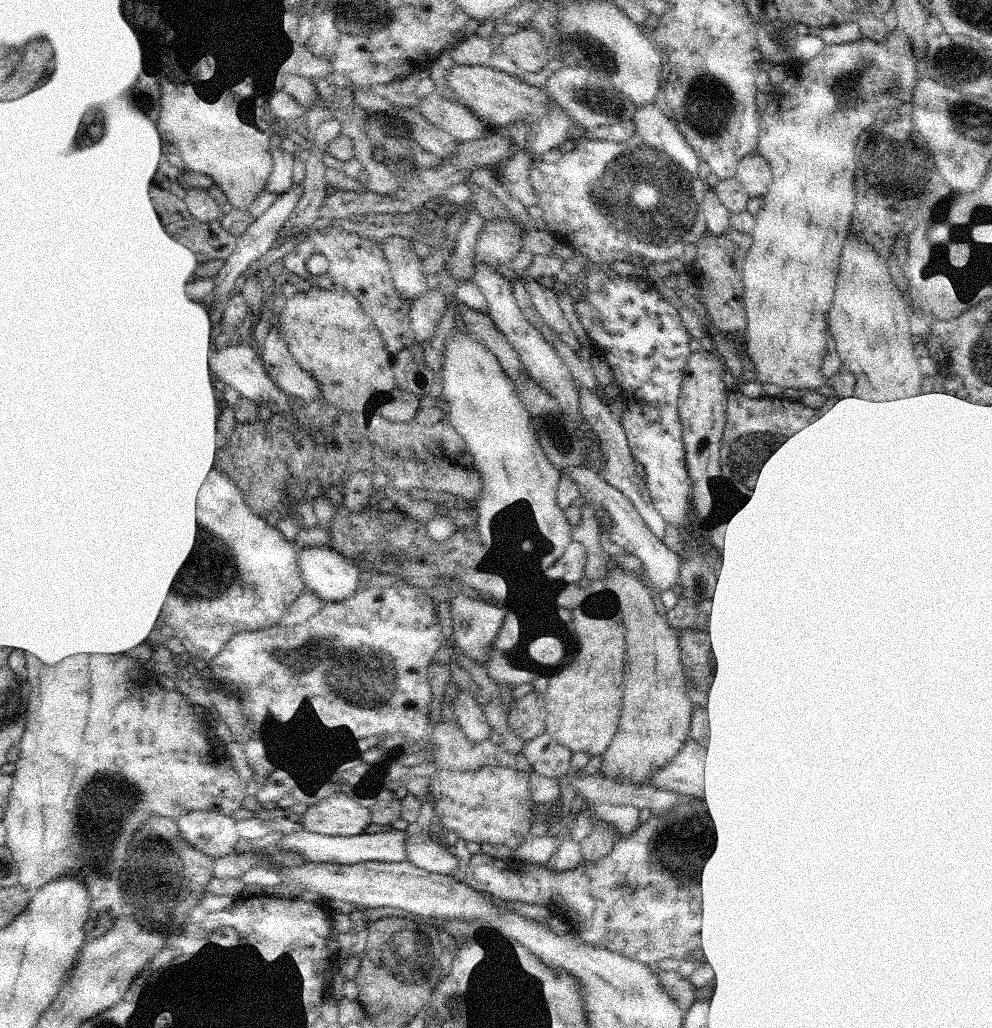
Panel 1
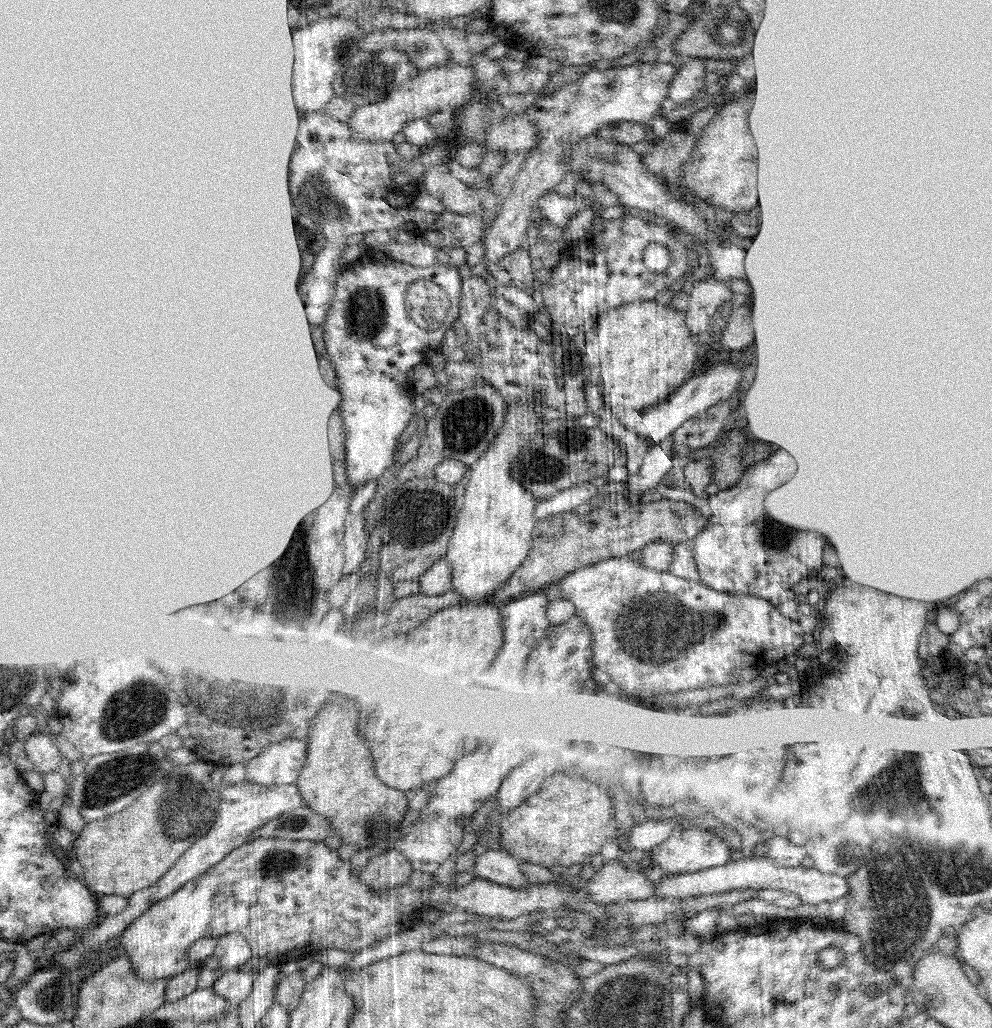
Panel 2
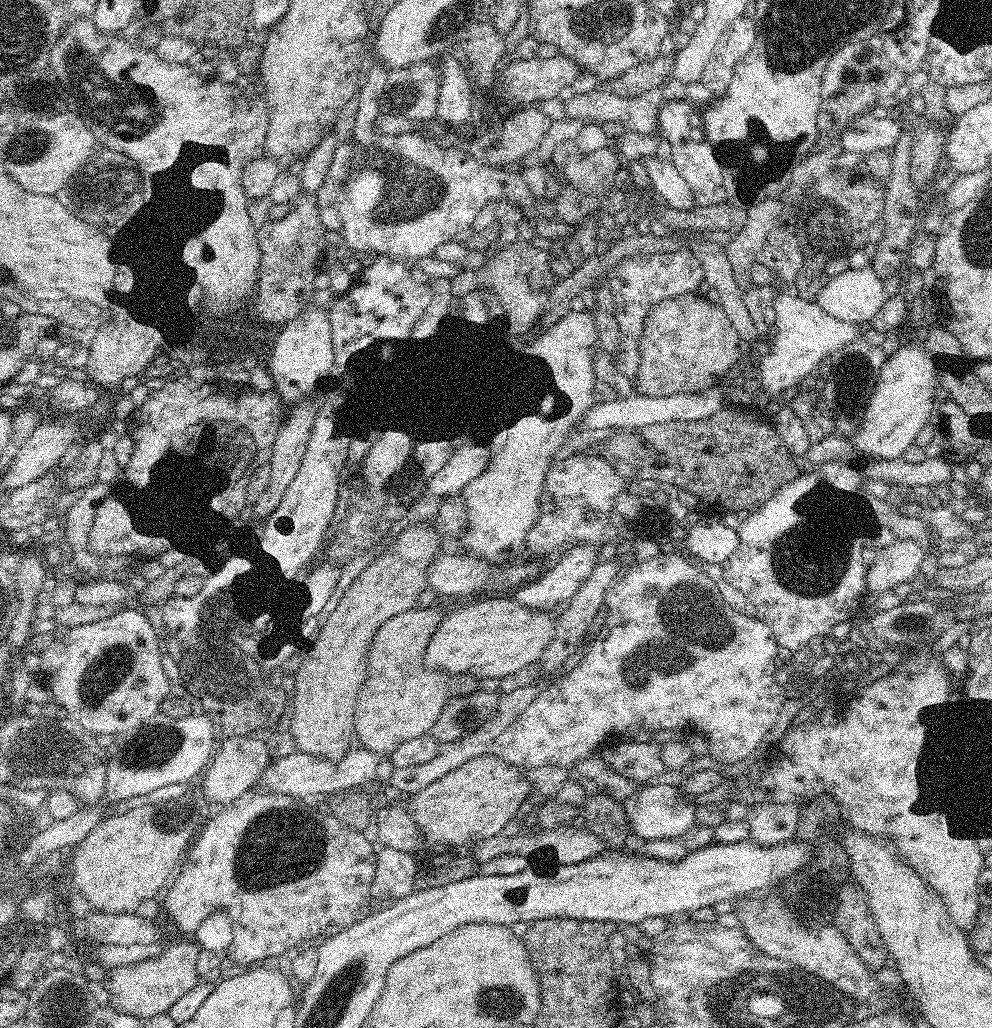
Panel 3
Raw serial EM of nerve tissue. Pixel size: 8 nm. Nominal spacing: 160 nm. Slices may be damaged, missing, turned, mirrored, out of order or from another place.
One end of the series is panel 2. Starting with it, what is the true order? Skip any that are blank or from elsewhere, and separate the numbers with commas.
2, 1, 3

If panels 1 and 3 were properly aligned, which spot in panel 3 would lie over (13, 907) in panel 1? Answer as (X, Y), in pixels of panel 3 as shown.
(965, 931)

